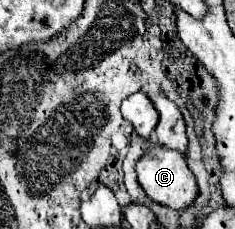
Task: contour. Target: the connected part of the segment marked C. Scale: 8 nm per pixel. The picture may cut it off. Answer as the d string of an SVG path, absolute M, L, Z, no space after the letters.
M154 141L154 145L144 151L140 161L136 163L136 173L138 173L138 183L142 185L144 193L152 201L156 201L160 205L168 205L172 209L184 209L198 195L196 179L194 179L192 171L186 165L186 157L180 151L168 149L162 143L158 143L158 141Z

